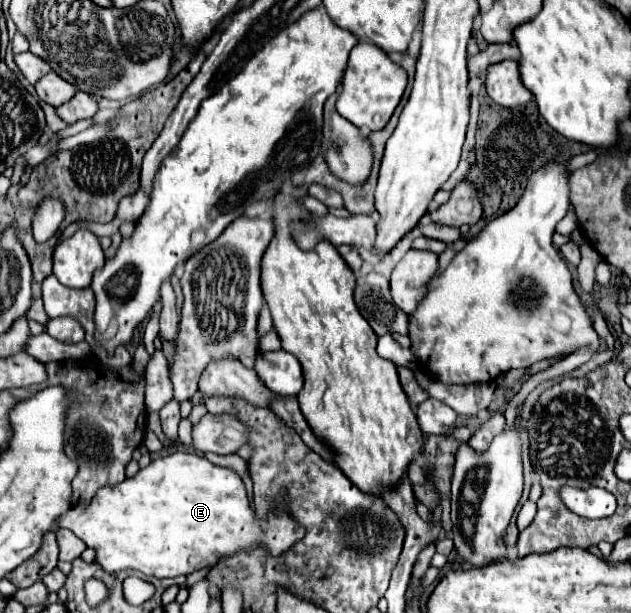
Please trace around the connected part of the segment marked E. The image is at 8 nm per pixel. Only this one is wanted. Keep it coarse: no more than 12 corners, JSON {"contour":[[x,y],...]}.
{"contour":[[189,451],[99,489],[59,527],[107,573],[159,579],[305,535],[257,519]]}

